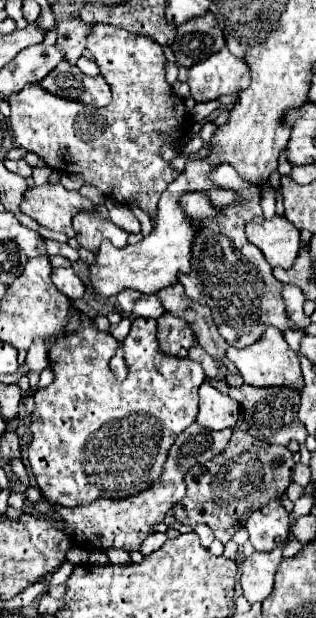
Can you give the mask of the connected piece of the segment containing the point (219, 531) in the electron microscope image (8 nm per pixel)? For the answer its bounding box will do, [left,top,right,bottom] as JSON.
[174,430,294,542]

